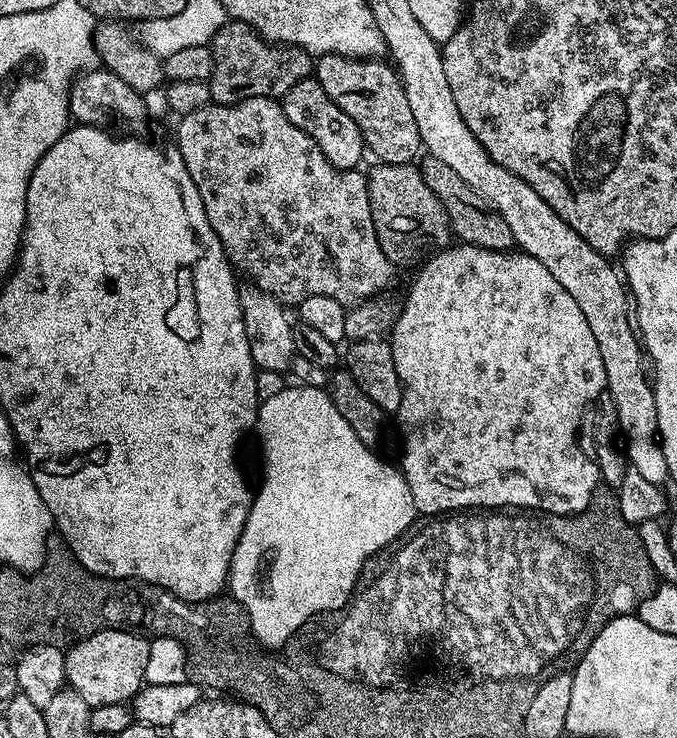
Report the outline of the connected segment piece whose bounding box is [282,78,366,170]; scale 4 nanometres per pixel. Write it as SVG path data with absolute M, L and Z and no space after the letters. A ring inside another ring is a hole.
M315 78L290 86L290 90L282 98L282 107L286 118L312 139L325 159L337 170L355 169L358 165L356 163L366 156L364 139L358 126L354 126L354 122L350 122L350 118L342 114L342 110L338 110L338 106L334 106L330 98L326 98L326 92Z

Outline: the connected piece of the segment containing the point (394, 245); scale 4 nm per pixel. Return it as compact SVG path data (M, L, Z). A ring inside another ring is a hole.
M379 162L373 165L373 168L366 172L370 214L376 227L376 238L386 258L393 262L399 261L400 252L424 248L428 240L432 244L440 244L436 246L447 245L448 236L450 237L448 215L438 198L434 198L434 194L426 186L417 165ZM411 232L412 236L408 236Z

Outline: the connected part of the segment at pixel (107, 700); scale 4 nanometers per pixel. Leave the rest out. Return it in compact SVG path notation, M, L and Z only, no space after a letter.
M102 630L77 639L64 655L64 678L67 687L88 703L89 709L129 701L145 683L144 670L149 641L135 632Z

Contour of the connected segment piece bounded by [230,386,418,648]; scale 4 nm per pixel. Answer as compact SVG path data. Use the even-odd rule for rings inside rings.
M286 386L282 390L278 390L278 394L274 394L274 398L259 401L255 431L260 432L260 444L264 447L264 485L261 486L260 493L258 491L255 493L252 508L246 518L246 526L232 555L230 573L230 592L232 588L237 602L248 611L246 620L251 627L252 635L260 638L261 643L268 648L280 648L287 645L292 638L288 636L294 635L311 616L316 616L319 612L334 611L333 613L335 613L337 610L343 609L344 605L351 600L352 593L355 592L357 583L365 571L364 560L371 561L377 554L383 553L388 545L401 539L413 527L412 519L417 519L418 516L414 502L410 498L410 490L404 481L403 472L395 463L383 464L372 453L375 451L369 445L364 444L362 438L358 438L358 434L354 434L350 422L346 422L346 418L342 418L342 414L338 414L327 391L324 388L295 387ZM268 555L272 555L272 565L268 568L268 585L260 592L260 575L264 572L264 559Z

